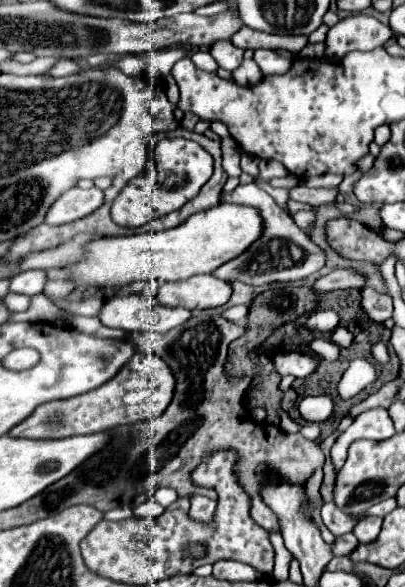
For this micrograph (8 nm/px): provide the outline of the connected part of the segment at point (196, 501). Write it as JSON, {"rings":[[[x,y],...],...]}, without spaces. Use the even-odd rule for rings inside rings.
{"rings":[[[191,496],[191,510],[189,510],[189,514],[195,520],[207,522],[213,516],[215,506],[217,506],[217,502],[211,500],[211,498],[207,498],[207,496]]]}

